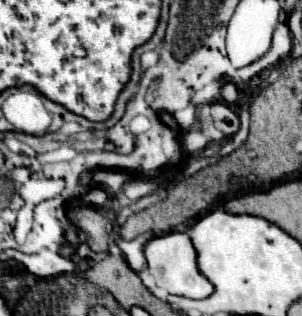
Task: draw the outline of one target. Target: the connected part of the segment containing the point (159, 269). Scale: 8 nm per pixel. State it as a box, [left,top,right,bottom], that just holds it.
[144,233,214,299]

